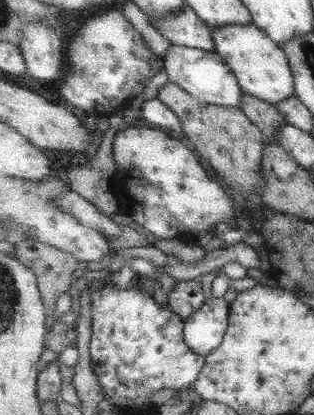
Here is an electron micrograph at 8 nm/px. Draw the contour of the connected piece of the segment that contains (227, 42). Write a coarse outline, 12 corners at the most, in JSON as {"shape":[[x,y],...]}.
{"shape":[[252,23],[212,28],[244,92],[296,94],[286,52]]}

